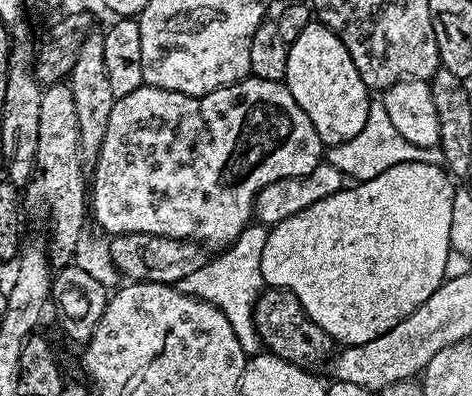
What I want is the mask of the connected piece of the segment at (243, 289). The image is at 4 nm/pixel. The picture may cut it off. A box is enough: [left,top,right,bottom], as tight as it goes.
[176,224,270,356]

